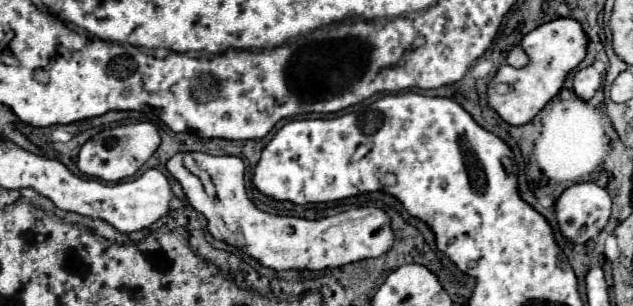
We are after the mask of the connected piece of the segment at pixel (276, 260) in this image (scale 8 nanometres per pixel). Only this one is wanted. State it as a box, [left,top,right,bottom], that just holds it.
[167,152,393,272]

